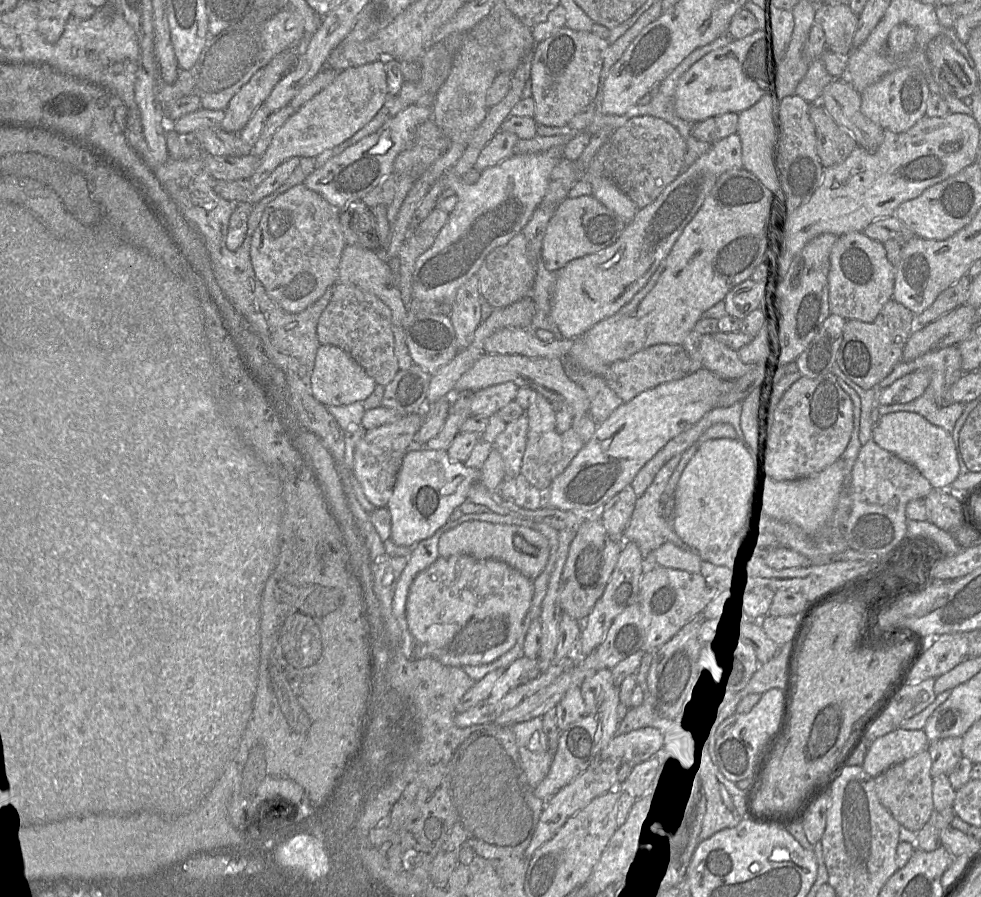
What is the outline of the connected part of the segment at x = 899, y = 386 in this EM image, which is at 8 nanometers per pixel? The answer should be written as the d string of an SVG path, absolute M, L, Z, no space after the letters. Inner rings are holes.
M927 370L907 374L886 388L880 388L878 405L892 405L910 402L921 396L931 381Z

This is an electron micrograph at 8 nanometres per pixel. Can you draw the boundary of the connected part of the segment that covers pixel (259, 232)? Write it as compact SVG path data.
M304 183L278 195L265 208L251 242L253 270L268 296L283 310L298 313L319 299L326 289L337 283L343 249L346 247L339 220L340 209L328 203Z

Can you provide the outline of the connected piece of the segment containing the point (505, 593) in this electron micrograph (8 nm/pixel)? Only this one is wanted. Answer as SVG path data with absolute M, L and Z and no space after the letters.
M456 554L449 557L438 557L428 568L420 572L412 582L406 604L406 619L408 622L409 632L418 644L417 652L413 658L422 658L432 656L441 663L449 666L463 667L466 665L488 664L507 651L516 643L520 634L524 618L531 606L534 594L533 580L524 576L518 570L512 568L505 562L495 559L477 559L467 554Z

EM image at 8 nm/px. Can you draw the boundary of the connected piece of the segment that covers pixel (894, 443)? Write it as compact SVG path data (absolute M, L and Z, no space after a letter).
M899 411L882 415L872 438L881 448L915 466L934 489L948 489L960 475L952 435L917 413Z

